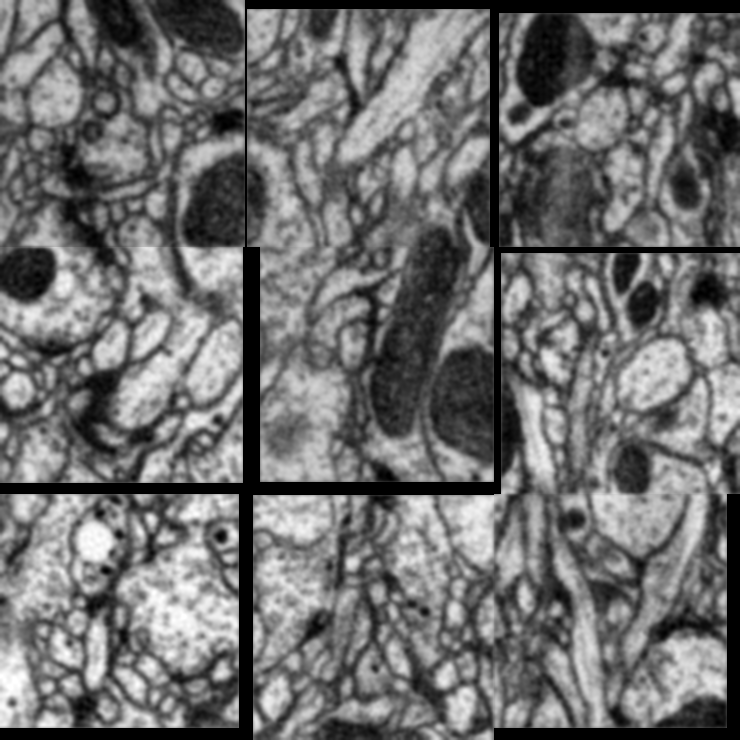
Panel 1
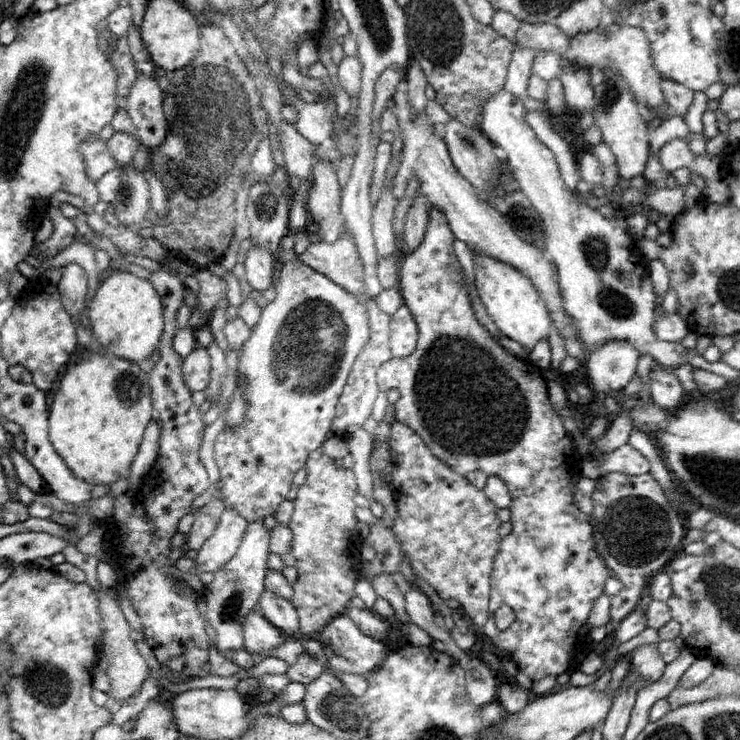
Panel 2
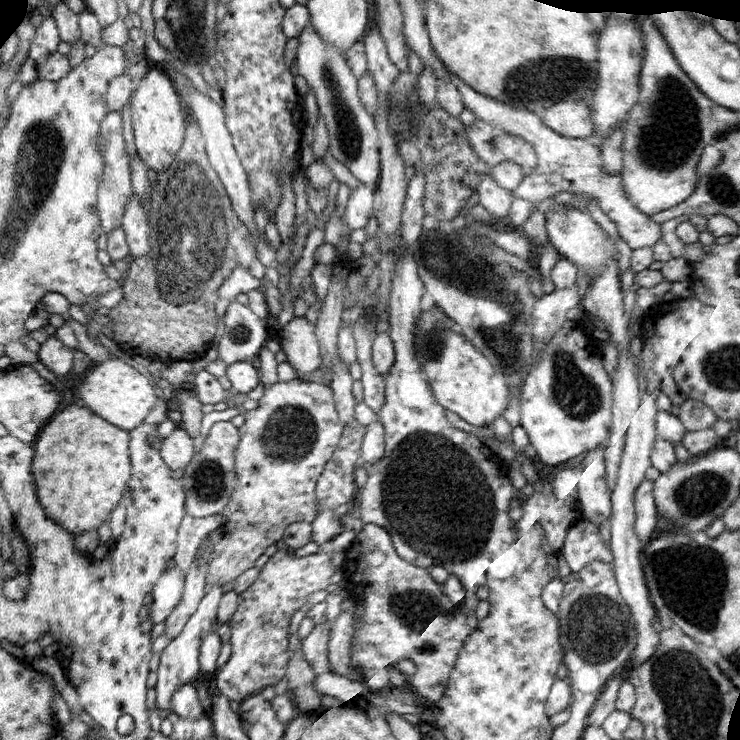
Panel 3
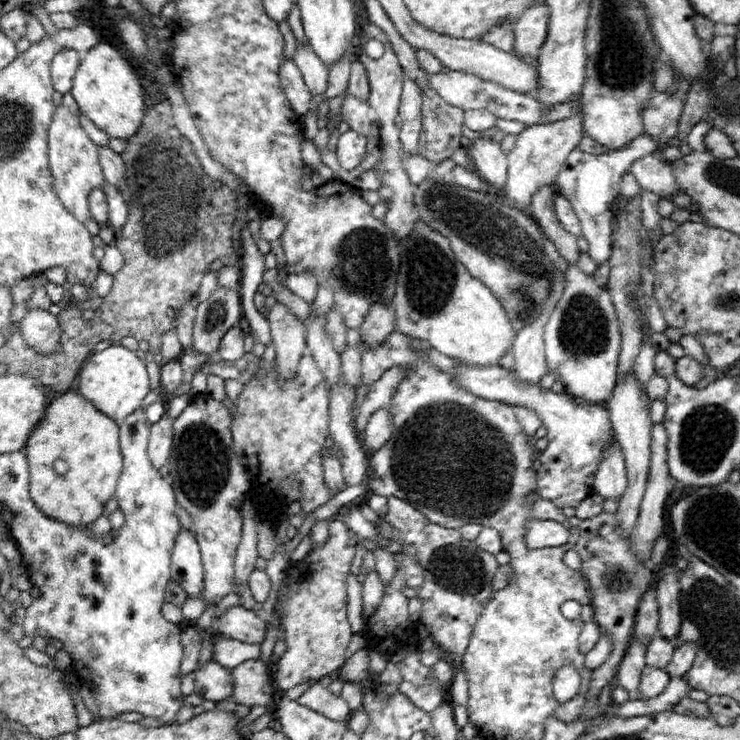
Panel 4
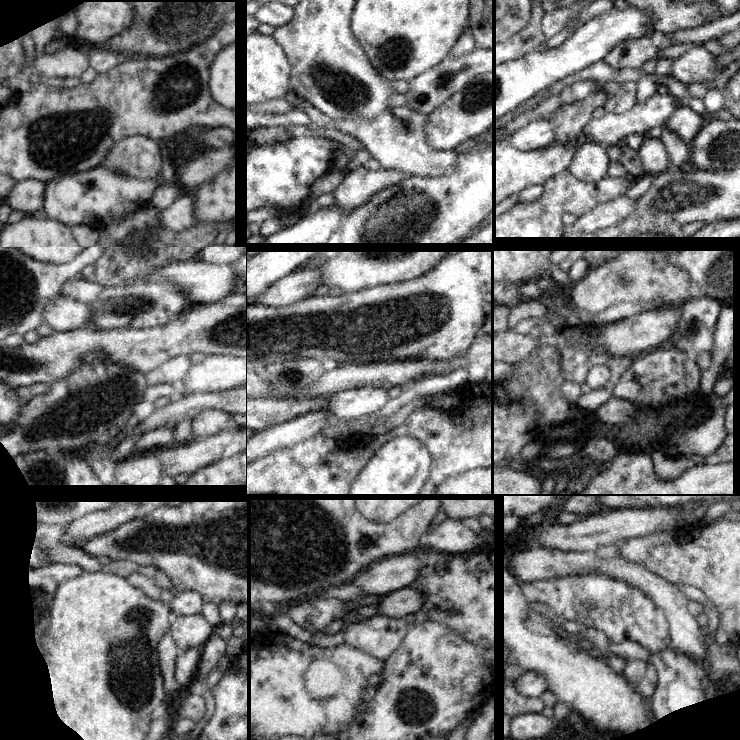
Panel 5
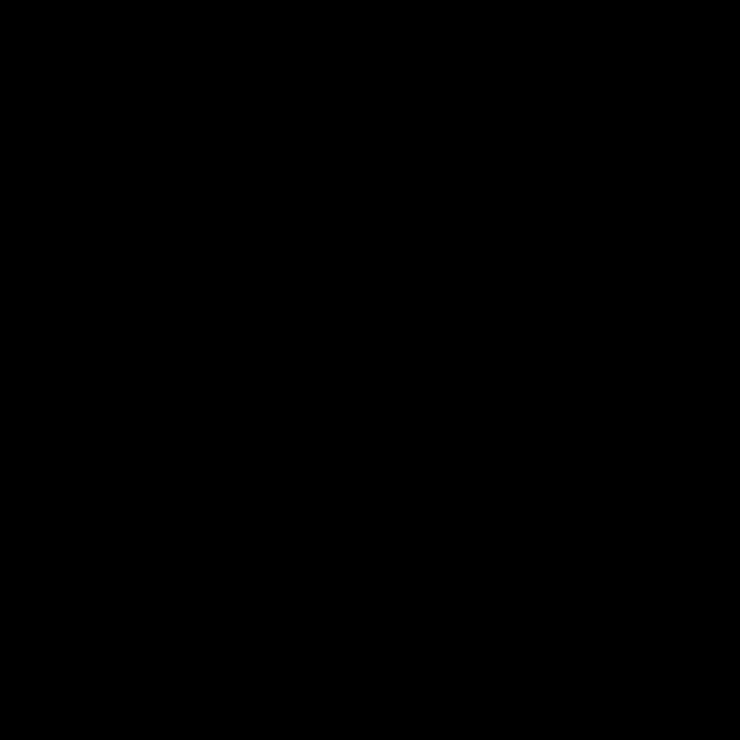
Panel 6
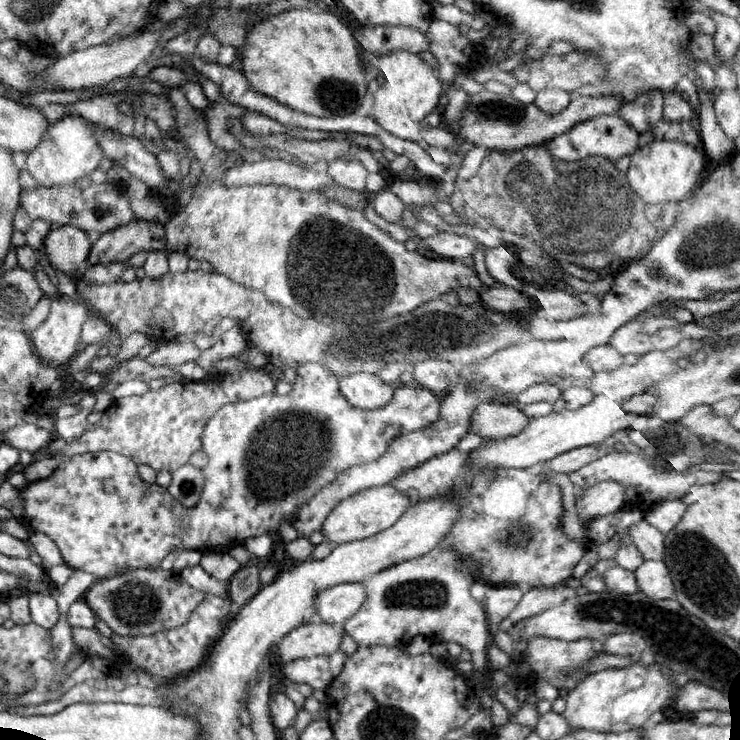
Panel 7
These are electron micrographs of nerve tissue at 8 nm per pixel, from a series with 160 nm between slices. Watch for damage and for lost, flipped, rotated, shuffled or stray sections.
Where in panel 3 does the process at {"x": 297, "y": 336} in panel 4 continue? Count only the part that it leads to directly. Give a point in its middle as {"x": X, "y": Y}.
{"x": 299, "y": 344}

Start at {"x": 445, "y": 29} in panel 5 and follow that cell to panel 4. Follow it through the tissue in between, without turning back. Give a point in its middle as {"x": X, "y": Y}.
{"x": 72, "y": 431}

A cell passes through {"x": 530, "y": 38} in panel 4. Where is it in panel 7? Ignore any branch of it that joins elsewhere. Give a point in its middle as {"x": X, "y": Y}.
{"x": 653, "y": 580}

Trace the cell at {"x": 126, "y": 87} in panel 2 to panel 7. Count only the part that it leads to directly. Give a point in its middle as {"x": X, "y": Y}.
{"x": 644, "y": 112}

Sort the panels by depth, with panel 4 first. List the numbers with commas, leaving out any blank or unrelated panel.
4, 3, 2, 7, 1, 5

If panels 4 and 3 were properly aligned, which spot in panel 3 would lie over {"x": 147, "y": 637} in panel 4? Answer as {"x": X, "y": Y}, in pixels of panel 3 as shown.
{"x": 118, "y": 645}

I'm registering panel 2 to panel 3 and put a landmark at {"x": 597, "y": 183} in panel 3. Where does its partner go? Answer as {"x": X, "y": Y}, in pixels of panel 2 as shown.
{"x": 613, "y": 65}

